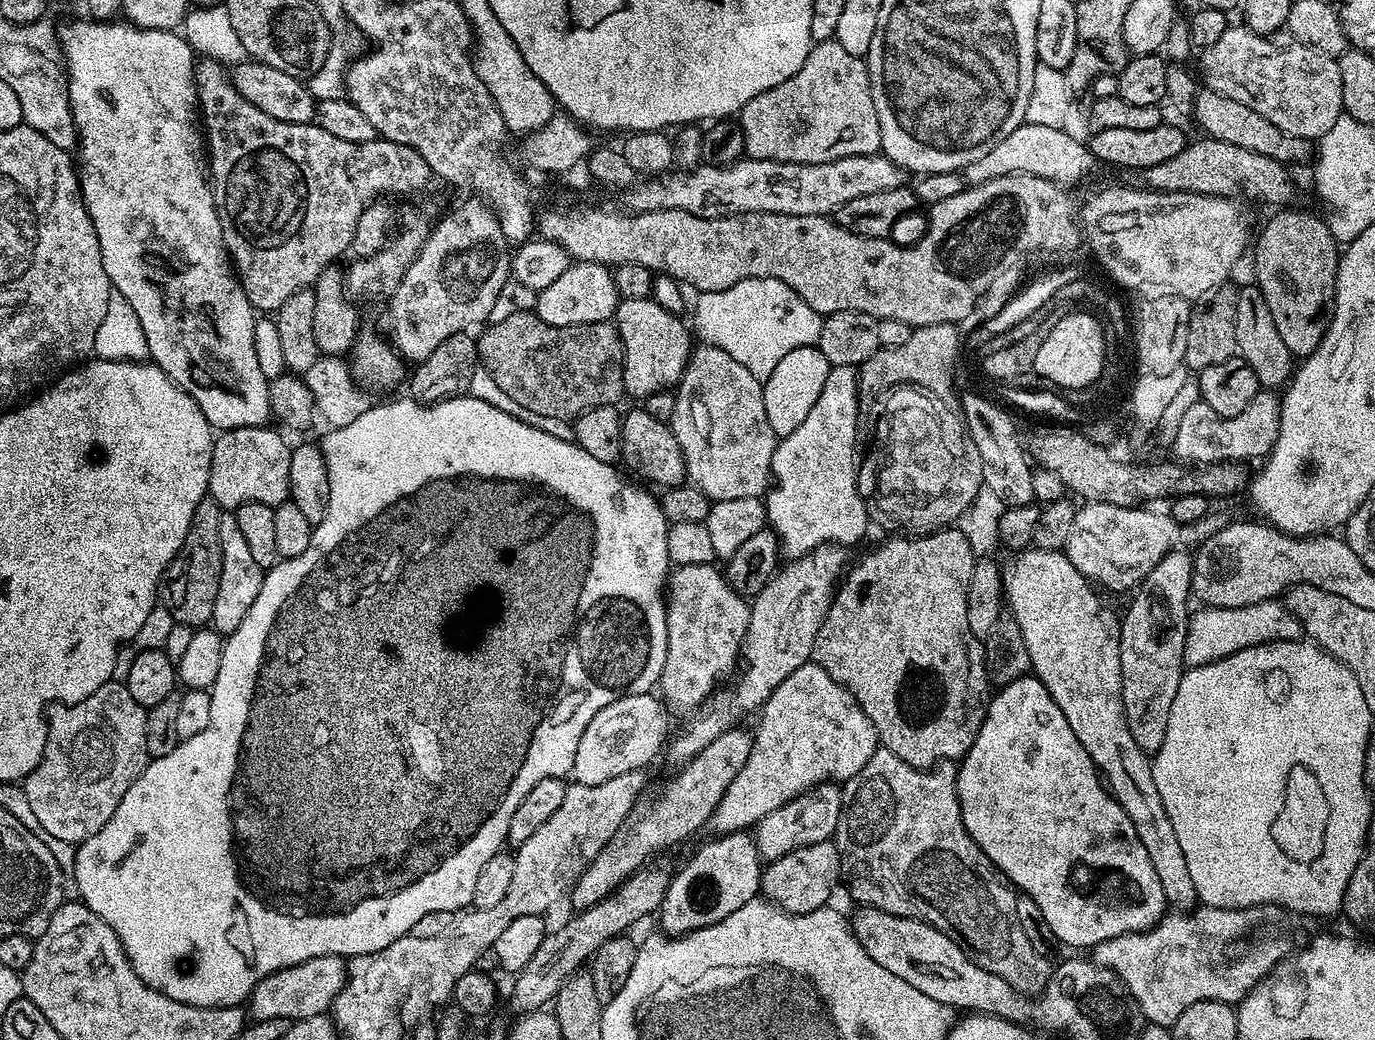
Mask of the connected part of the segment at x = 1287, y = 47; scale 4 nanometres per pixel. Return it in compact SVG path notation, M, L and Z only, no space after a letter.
M1229 26L1222 34L1222 38L1218 38L1218 42L1214 42L1214 46L1205 48L1199 53L1200 72L1204 75L1203 87L1214 90L1218 94L1226 94L1226 98L1234 98L1234 102L1242 102L1242 106L1250 106L1250 110L1262 114L1262 118L1266 118L1266 122L1274 122L1274 126L1278 126L1278 130L1282 130L1286 134L1294 134L1303 140L1319 141L1320 137L1326 134L1326 130L1330 130L1330 126L1334 126L1334 122L1338 122L1338 118L1345 115L1342 102L1342 70L1339 59L1314 50L1314 46L1306 46L1306 42L1298 42L1298 38L1291 36L1287 30L1272 32L1269 36L1258 36L1254 30L1250 30L1247 26L1239 27Z

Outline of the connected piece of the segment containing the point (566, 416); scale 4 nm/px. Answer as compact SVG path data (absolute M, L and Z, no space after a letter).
M512 312L509 316L504 316L501 320L493 319L491 323L483 329L485 330L476 340L476 355L482 368L485 368L494 379L500 380L500 388L517 404L520 408L525 408L528 412L533 412L536 416L545 416L548 420L568 420L575 421L576 417L588 412L598 406L607 404L619 405L620 396L625 395L624 391L624 347L620 341L620 335L615 323L605 322L602 324L580 324L576 328L556 328L548 323L543 315L535 316L532 312Z

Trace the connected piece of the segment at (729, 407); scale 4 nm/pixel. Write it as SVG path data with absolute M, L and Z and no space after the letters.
M696 398L674 399L674 414L670 421L674 438L682 446L686 462L688 480L698 490L707 494L715 502L726 498L763 497L767 493L772 479L772 459L778 443L778 437L771 429L766 416L765 403L762 404L702 404Z

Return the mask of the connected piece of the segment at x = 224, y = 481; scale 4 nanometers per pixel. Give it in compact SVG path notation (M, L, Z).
M261 426L258 428L230 428L221 431L215 437L212 446L212 461L210 462L210 478L208 479L209 493L220 503L221 509L234 510L238 505L246 502L262 502L263 504L277 505L285 503L289 499L288 491L290 490L290 458L292 457L292 448L276 432L271 432L271 427Z

